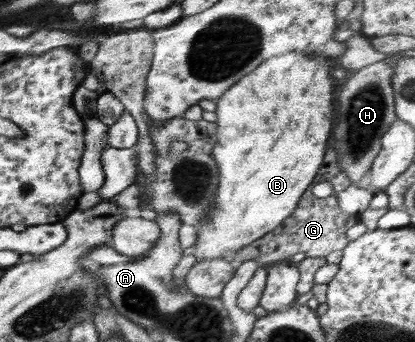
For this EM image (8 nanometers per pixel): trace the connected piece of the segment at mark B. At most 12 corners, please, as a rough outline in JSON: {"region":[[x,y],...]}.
{"region":[[286,52],[217,100],[196,259],[296,209],[332,131],[332,58]]}

